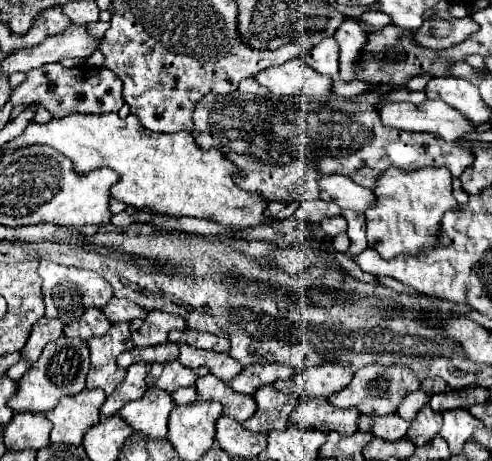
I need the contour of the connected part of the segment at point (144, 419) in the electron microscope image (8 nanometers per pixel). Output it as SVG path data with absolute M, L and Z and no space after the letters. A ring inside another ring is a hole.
M147 388L141 400L129 402L121 414L133 430L141 432L149 440L161 440L167 436L167 418L175 402L169 392L161 388Z

